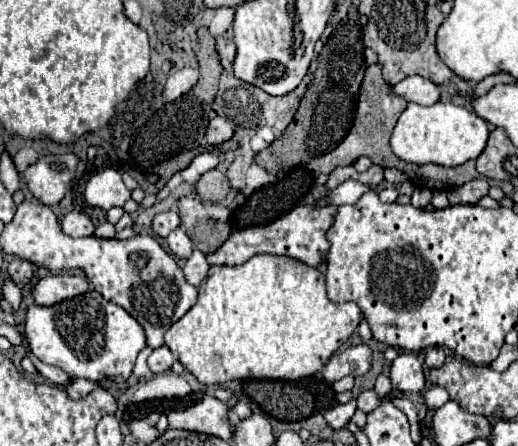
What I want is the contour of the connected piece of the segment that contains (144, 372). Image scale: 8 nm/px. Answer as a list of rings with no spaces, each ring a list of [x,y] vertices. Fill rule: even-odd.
[[[150,347],[142,349],[140,355],[138,355],[138,359],[136,359],[136,363],[134,363],[134,375],[136,375],[138,379],[144,379],[144,377],[150,375],[150,369],[148,369],[148,365],[146,365],[146,359],[148,359],[150,353],[152,353]]]

